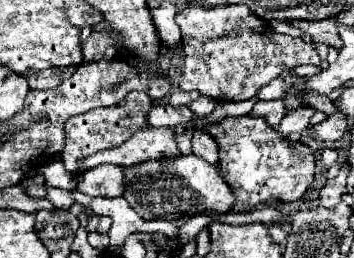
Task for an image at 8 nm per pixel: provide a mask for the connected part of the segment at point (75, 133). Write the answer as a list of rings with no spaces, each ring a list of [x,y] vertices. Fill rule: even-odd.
[[[130,92],[126,96],[126,100],[122,100],[116,106],[110,108],[96,108],[92,112],[86,112],[82,116],[74,116],[66,122],[66,146],[62,150],[62,162],[66,166],[66,170],[78,178],[84,174],[84,170],[80,170],[82,160],[86,160],[88,156],[96,154],[98,150],[106,150],[106,148],[116,148],[120,146],[124,140],[128,140],[136,130],[148,128],[148,112],[152,108],[152,98],[148,94],[142,92]]]

